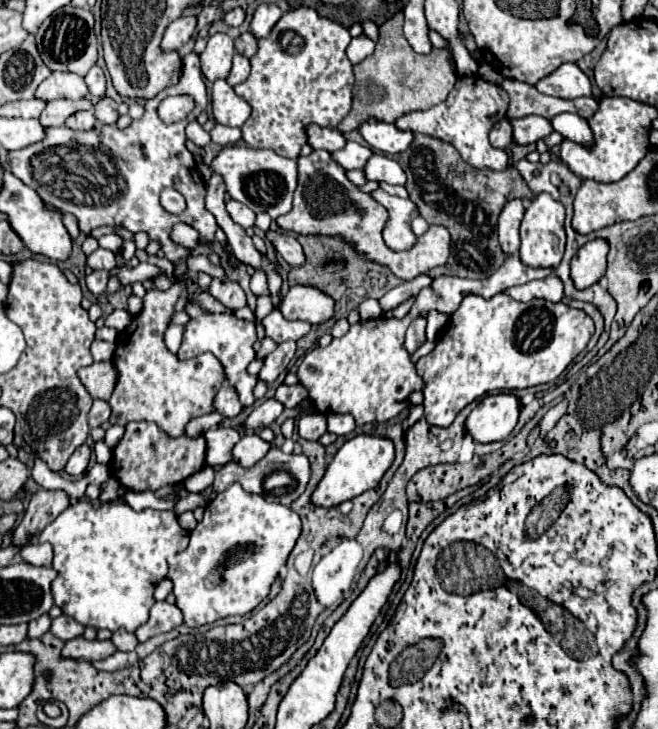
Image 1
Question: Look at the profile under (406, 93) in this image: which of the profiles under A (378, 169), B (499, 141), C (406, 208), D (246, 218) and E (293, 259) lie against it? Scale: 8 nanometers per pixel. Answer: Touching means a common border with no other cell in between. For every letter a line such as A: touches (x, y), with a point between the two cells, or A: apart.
A: apart
B: apart
C: apart
D: apart
E: apart

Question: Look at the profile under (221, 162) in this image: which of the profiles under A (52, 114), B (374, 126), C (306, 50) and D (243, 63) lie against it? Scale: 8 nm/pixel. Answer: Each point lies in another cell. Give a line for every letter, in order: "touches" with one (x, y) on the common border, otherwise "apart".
A: apart
B: apart
C: touches (269, 149)
D: apart

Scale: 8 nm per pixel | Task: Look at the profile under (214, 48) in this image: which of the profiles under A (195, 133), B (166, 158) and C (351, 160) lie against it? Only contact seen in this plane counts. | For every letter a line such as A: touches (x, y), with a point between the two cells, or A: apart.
A: apart
B: touches (200, 65)
C: apart

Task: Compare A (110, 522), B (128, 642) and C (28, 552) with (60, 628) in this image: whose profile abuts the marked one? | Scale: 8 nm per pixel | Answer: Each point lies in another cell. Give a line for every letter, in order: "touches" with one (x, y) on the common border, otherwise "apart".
A: touches (74, 618)
B: apart
C: apart

